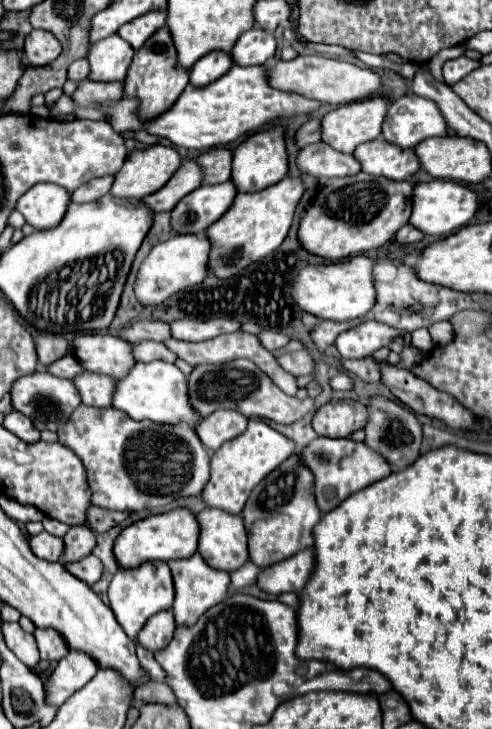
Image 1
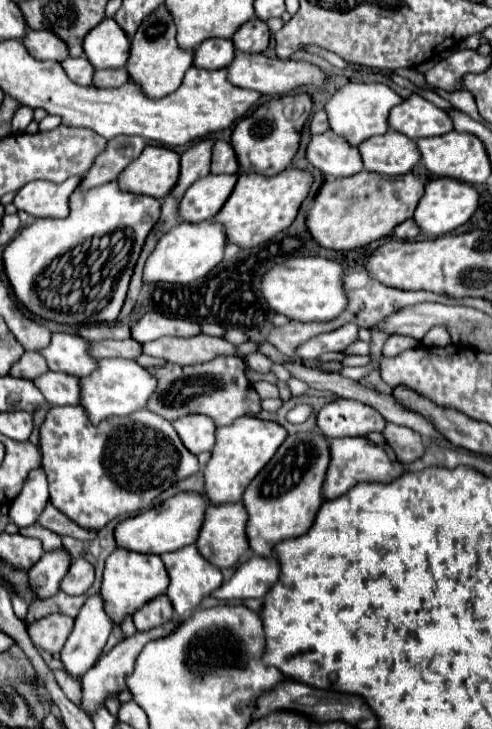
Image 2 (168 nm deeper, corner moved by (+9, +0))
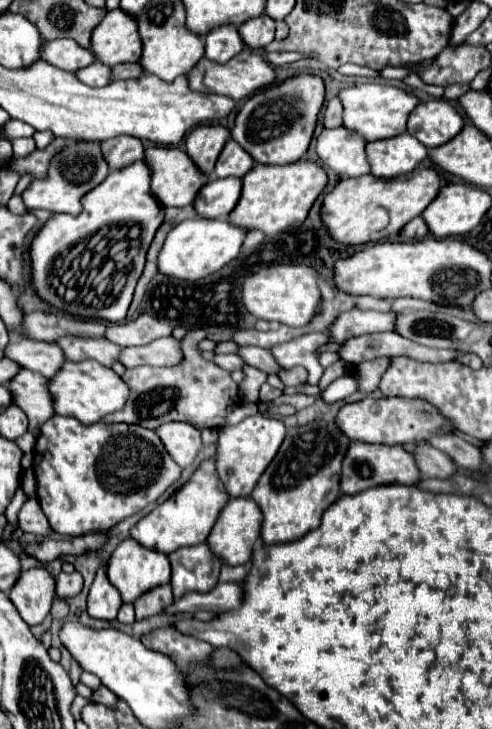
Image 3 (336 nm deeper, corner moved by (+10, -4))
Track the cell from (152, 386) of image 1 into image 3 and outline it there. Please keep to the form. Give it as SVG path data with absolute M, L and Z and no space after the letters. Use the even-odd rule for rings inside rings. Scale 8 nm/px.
M86 360L86 362L64 362L60 370L48 380L48 392L54 402L54 414L60 416L74 416L82 424L96 424L100 422L106 414L116 412L126 404L126 394L128 388L122 382L118 374L114 374L110 368L98 364L96 360Z

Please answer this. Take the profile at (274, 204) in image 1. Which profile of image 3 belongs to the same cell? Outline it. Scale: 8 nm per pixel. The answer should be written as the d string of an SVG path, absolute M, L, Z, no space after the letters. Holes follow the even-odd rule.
M296 160L294 164L282 166L256 164L242 178L242 196L228 220L246 230L262 230L266 236L278 236L294 226L300 226L306 220L312 204L326 184L326 170L312 160Z

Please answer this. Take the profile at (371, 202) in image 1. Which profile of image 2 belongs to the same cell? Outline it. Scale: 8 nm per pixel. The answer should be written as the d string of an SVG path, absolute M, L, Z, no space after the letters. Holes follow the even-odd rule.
M363 170L355 176L327 180L315 196L313 208L307 212L307 232L321 248L355 250L367 246L373 240L389 236L397 224L413 216L423 186L425 182L415 178L411 172L389 178Z

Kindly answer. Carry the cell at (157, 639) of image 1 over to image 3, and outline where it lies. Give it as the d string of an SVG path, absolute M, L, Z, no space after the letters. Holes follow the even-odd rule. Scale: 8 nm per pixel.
M164 584L160 588L152 588L150 592L142 594L138 602L134 602L136 620L142 620L146 616L162 612L164 606L170 604L170 602L172 602L172 588L170 588L170 584Z

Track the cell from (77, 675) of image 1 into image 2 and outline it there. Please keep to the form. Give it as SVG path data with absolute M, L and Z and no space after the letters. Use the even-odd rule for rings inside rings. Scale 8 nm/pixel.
M91 596L75 618L75 628L61 650L65 672L81 678L83 672L87 672L101 656L111 628L113 624L111 618L103 612L101 596Z

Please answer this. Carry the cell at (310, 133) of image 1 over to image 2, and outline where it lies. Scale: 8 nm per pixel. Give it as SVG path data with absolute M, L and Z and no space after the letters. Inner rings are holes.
M323 110L315 112L313 118L311 118L311 122L309 122L309 132L311 132L311 136L315 136L315 134L323 134L323 132L327 132L327 130L329 130L327 114L325 114Z

